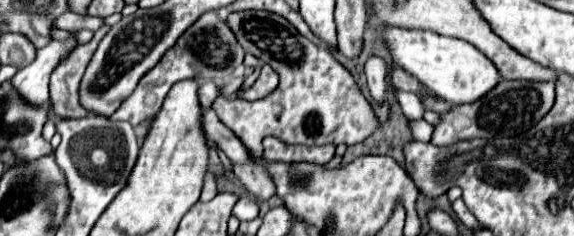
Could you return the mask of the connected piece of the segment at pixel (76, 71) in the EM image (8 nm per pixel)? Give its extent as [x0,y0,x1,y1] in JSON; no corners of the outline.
[49,27,109,117]

